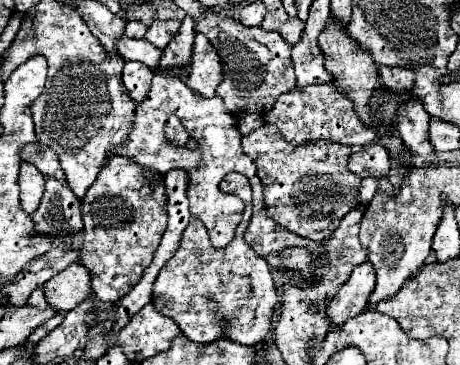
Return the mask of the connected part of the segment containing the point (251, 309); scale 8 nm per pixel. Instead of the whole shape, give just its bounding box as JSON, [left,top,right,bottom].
[153,173,277,345]

